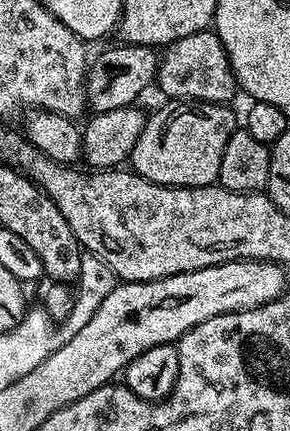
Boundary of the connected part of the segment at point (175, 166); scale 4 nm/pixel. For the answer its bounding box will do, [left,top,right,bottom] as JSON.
[129,101,237,187]

